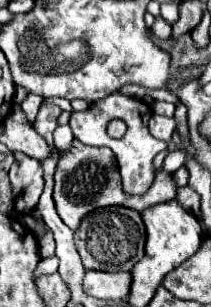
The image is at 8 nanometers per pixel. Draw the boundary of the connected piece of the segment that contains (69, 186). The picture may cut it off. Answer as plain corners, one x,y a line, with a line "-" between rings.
75,141
73,147
59,159
53,199
55,199
55,207
57,207
57,213
63,219
63,223
75,231
79,227
81,219
87,213
91,213
93,209
109,207
109,205
123,205
123,207
129,207
135,211
143,211
151,205
175,199
175,191
177,191
177,185
173,183
171,175
165,173
163,169
159,169
155,175
155,181
147,193
137,195
137,197
127,195
121,189
121,177
117,173
117,163
113,161
113,151
109,147
89,147
89,145
83,145
81,141

